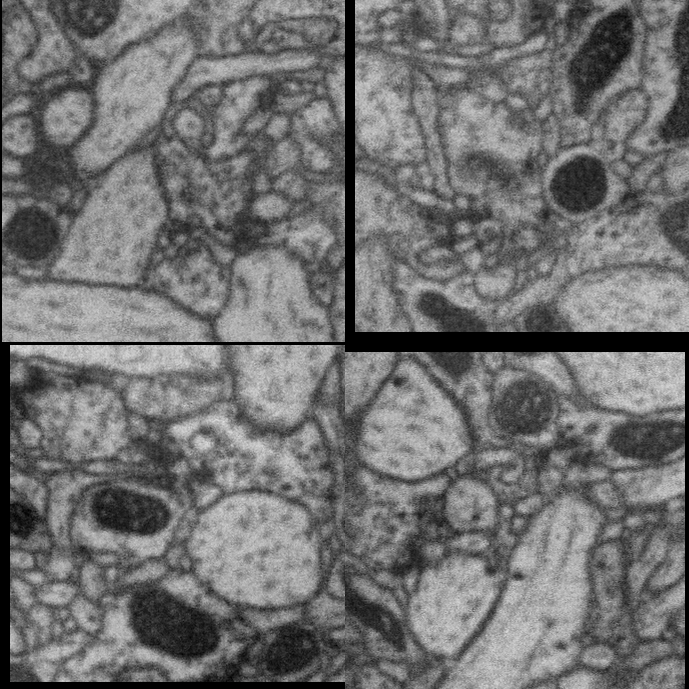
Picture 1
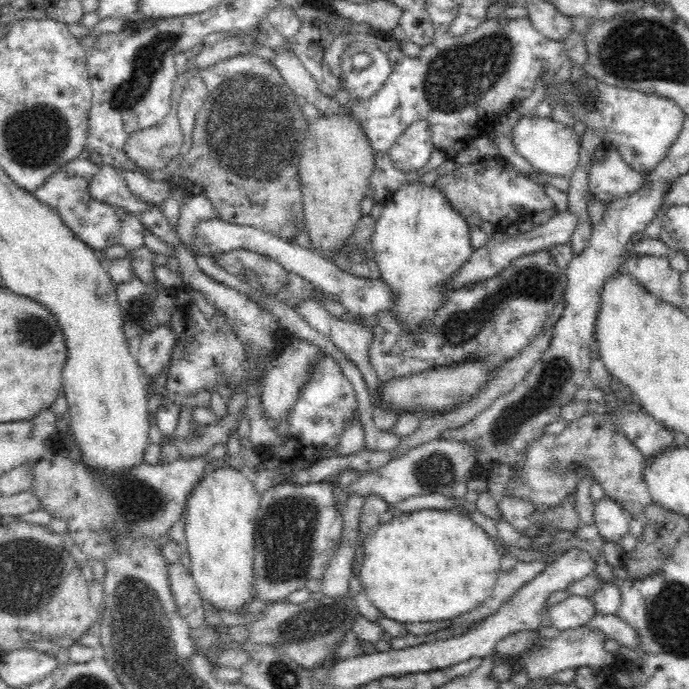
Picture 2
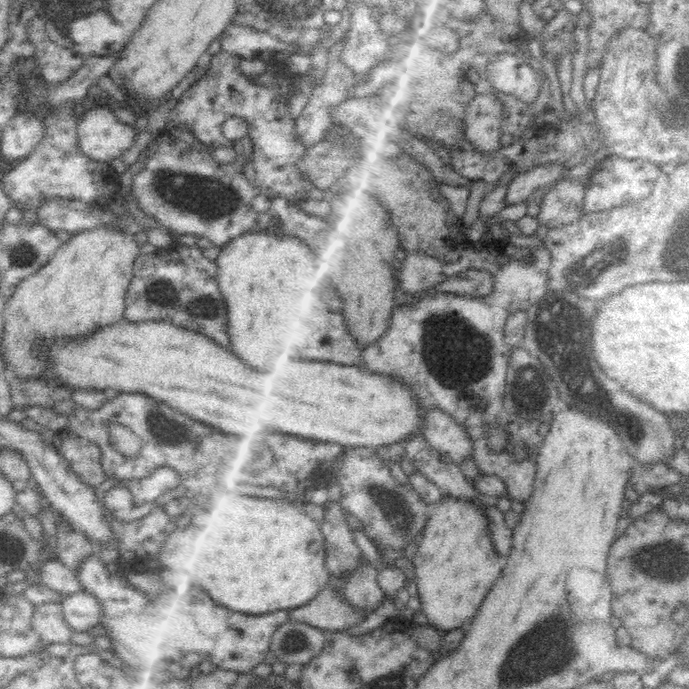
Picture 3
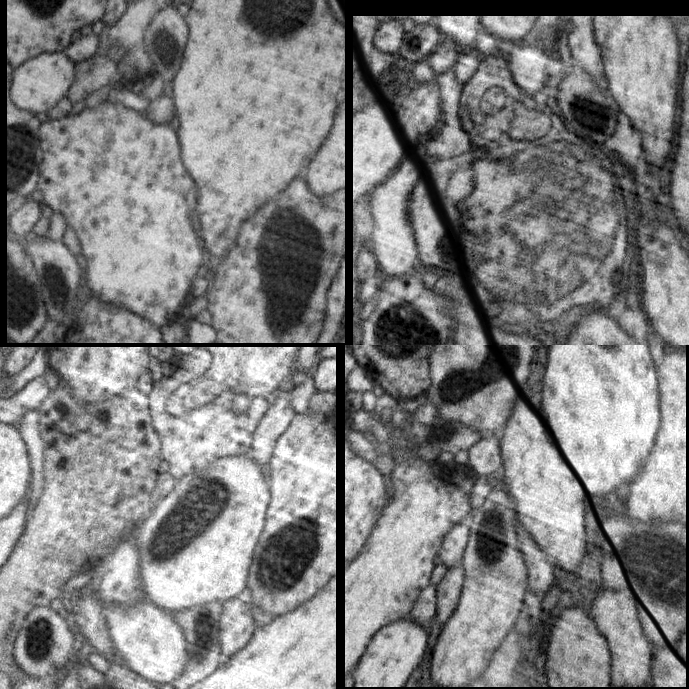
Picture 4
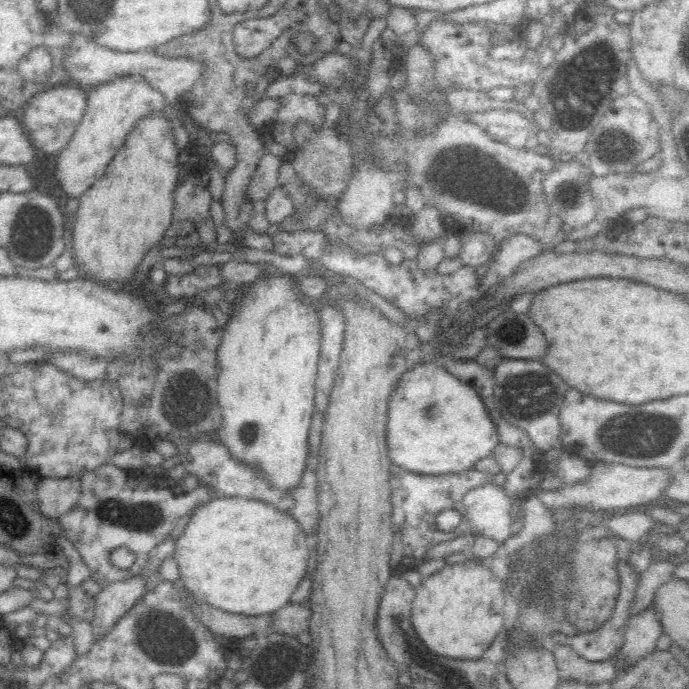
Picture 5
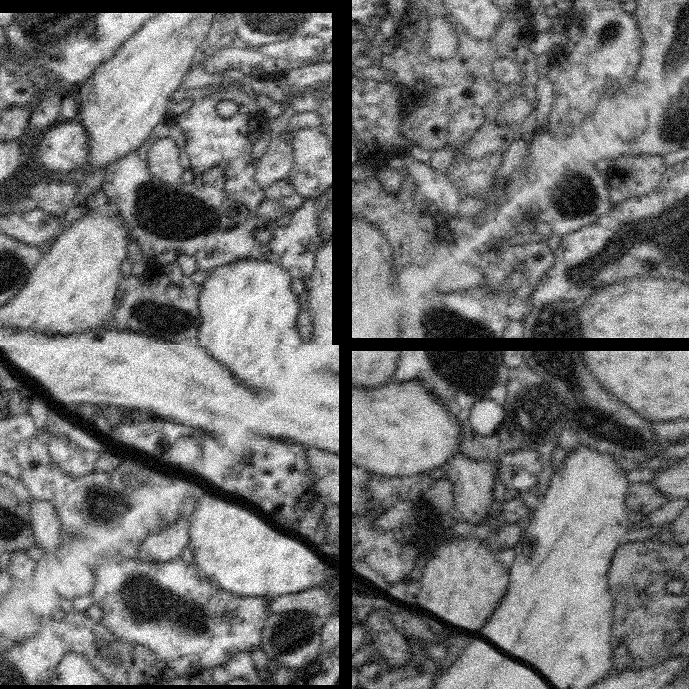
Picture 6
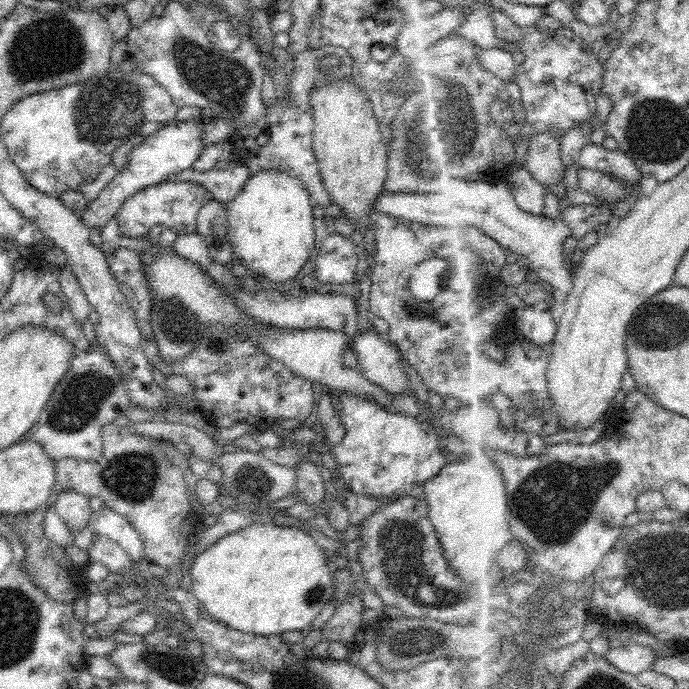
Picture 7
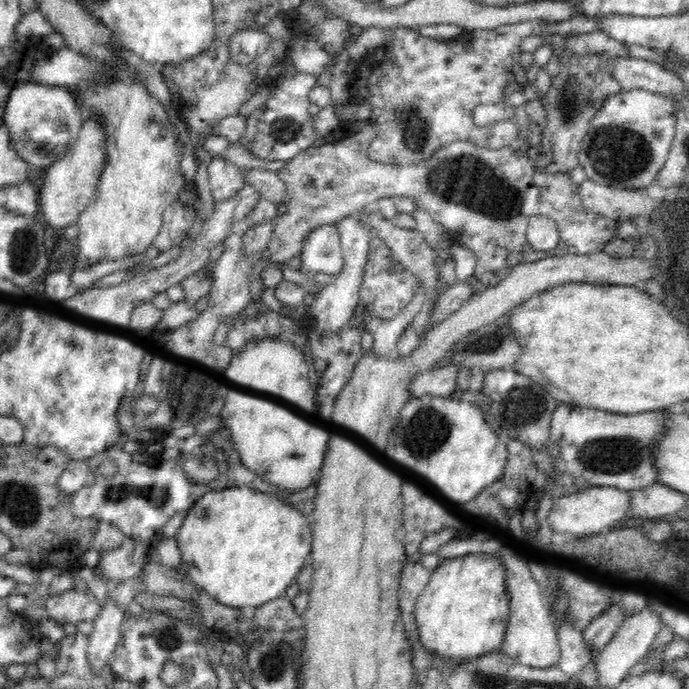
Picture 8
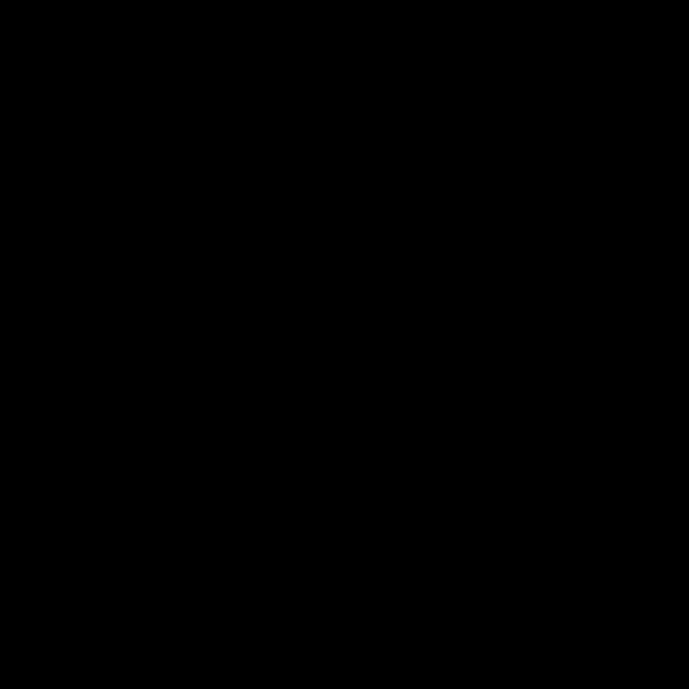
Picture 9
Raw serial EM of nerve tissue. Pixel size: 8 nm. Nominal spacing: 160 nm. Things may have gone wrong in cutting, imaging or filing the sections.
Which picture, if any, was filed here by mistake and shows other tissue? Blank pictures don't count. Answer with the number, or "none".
4

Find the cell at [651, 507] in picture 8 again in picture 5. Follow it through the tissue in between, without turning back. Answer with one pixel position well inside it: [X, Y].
[688, 488]

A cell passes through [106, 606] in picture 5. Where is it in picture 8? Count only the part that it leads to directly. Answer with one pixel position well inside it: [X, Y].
[106, 629]

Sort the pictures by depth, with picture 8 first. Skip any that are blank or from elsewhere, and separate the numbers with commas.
8, 5, 1, 6, 3, 2, 7

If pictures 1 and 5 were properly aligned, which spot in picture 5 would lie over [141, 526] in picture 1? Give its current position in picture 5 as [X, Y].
[131, 533]

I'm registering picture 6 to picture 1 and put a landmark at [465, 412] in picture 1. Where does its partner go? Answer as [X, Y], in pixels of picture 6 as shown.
[477, 414]

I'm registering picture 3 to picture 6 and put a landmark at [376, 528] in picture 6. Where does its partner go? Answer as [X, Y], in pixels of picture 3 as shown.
[373, 507]

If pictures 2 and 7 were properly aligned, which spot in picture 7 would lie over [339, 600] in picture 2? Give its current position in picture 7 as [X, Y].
[350, 608]

